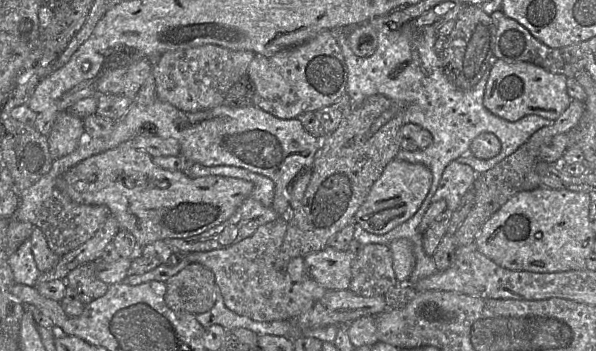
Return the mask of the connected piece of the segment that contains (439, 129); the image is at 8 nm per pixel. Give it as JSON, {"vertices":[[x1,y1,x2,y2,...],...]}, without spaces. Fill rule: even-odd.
{"vertices":[[394,22,381,26,377,31,377,49,369,57,358,57,352,52,347,42,348,30,338,31,336,33,336,40,346,64,346,94,349,96,352,104,359,105,366,98,377,94,387,97,394,103,390,110,382,113,372,123,370,127,371,134,376,133,396,114,400,113,402,114,404,124,414,123,419,125,433,136,433,141,427,148,415,151,401,149,396,156,398,160,409,163,421,163,432,172,433,178,429,193,418,211,409,220,383,235,370,233,353,221,353,239,357,240,361,246,371,243,389,246,394,240,399,238,406,238,412,242,416,262,409,282,414,284,438,272,433,257,427,255,423,249,423,234,419,232,418,227,431,204,431,199,438,188,443,171,447,165,457,160,460,163,471,166,477,174,484,173,513,154,535,132,549,126,552,121,539,115,527,115,518,121,510,122,492,114,484,106,483,99,493,61,487,66,481,80,471,90,460,90,447,79,443,72,439,54,434,48,438,33,422,33,422,35,417,35,417,37,409,37,402,31,401,27,402,25,397,25],[483,132,495,134,501,142,499,154,486,160,478,159,470,152,472,141]]}

